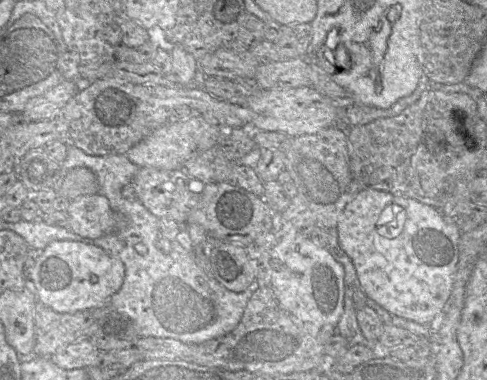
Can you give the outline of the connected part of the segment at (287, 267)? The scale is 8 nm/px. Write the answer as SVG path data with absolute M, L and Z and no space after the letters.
M296 230L287 231L284 235L279 236L278 243L271 250L271 268L270 288L282 309L304 324L313 324L319 327L337 326L344 311L345 270L327 248L319 246L310 236L302 235Z

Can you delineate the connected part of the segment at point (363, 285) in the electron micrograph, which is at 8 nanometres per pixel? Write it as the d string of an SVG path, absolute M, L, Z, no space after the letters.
M375 189L361 190L347 204L337 224L341 248L350 257L359 287L389 313L427 325L448 301L459 261L461 231L438 209L415 199Z

